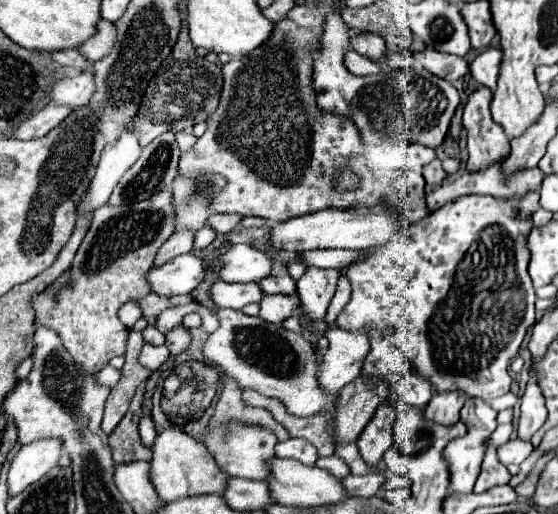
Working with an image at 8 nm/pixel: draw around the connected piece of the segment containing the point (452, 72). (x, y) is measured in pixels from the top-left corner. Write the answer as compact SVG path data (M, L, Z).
M428 48L424 52L414 52L414 58L422 60L422 66L430 74L434 74L434 76L438 76L442 80L448 80L448 82L458 80L468 72L468 62L464 58L448 56L444 52L434 50L434 48Z

